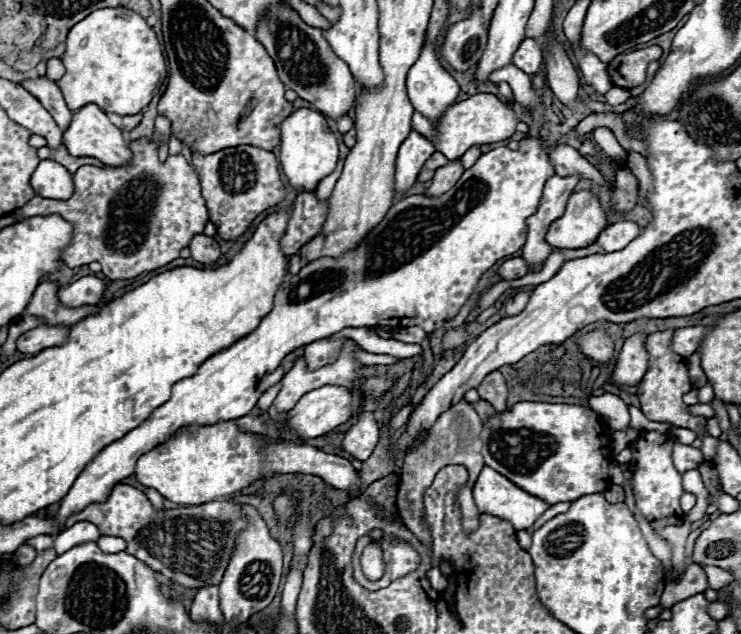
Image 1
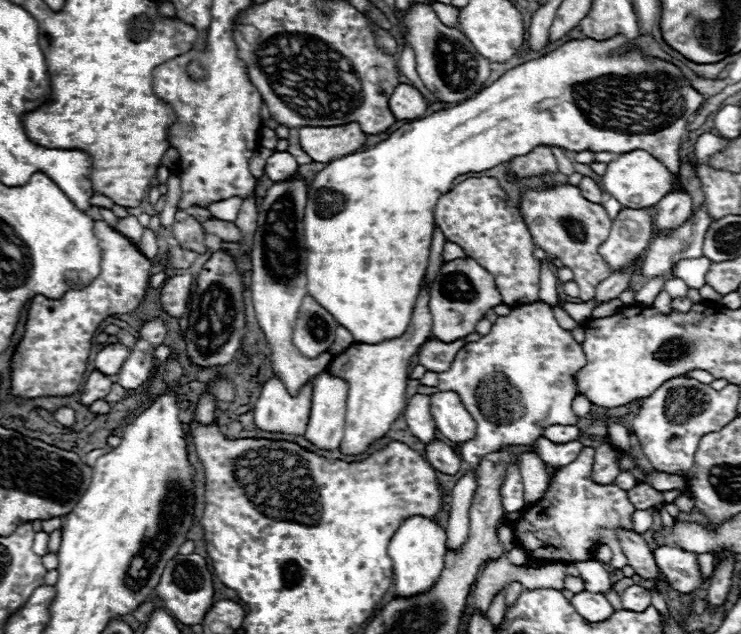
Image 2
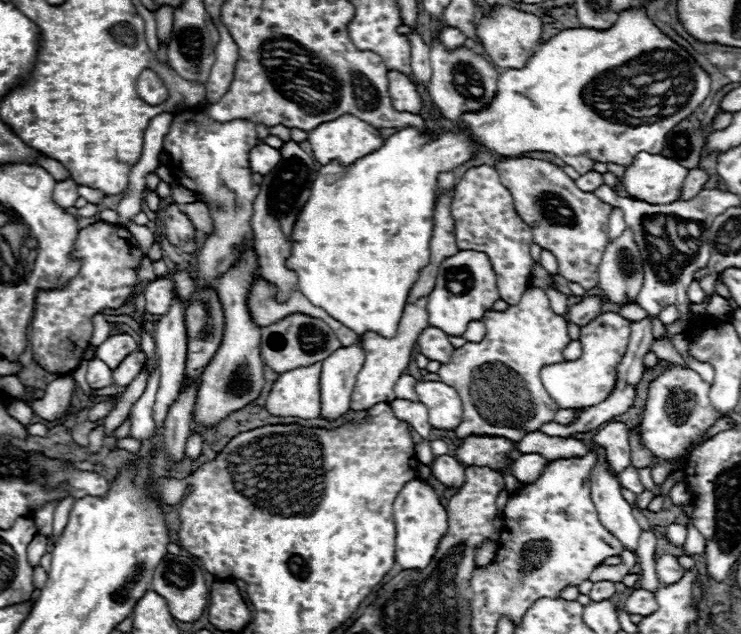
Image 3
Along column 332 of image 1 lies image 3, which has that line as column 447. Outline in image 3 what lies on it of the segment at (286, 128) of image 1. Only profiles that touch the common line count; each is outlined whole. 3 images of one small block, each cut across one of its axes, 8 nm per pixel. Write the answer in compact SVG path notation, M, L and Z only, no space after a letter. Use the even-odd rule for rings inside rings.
M642 4L624 10L618 22L608 30L584 26L562 30L540 44L538 52L522 70L510 68L500 74L492 104L478 114L468 112L462 116L468 130L436 136L434 132L422 134L416 128L402 128L392 134L380 150L350 166L340 166L338 162L322 166L312 184L310 198L292 228L292 256L288 258L288 268L298 274L296 290L356 334L374 330L392 338L404 312L408 292L430 260L428 244L434 228L436 174L456 168L456 162L464 164L474 150L482 148L500 156L516 156L532 150L552 152L578 174L590 172L596 162L630 166L638 152L660 154L666 134L680 120L690 116L706 100L708 92L708 72L700 68L688 50L678 46L654 24ZM648 52L670 54L646 56Z

